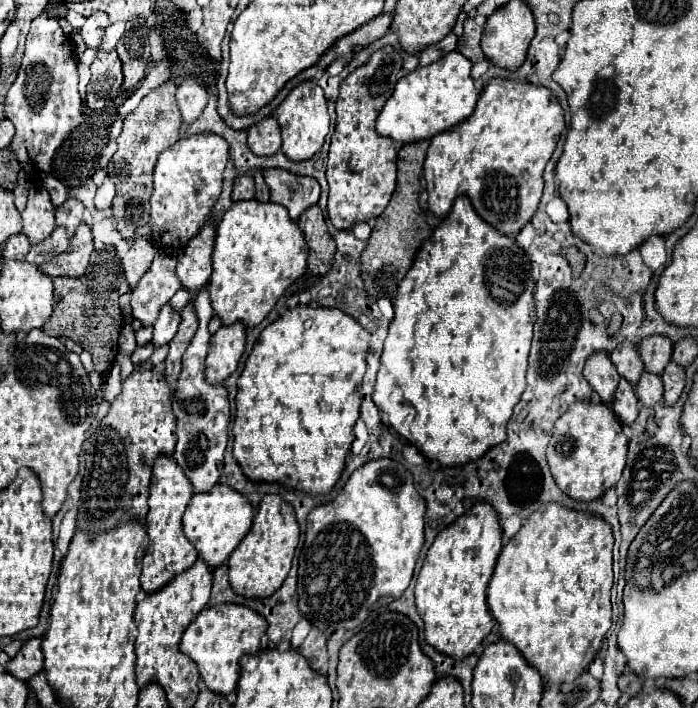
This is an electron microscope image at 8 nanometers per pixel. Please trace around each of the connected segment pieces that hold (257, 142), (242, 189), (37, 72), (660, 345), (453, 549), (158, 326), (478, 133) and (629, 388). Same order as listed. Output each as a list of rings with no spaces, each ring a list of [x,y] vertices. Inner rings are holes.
[[[273,115],[251,125],[247,135],[249,135],[247,143],[255,155],[273,155],[281,147],[279,125],[277,125],[277,119]]]
[[[245,173],[241,177],[235,179],[233,185],[233,201],[241,201],[241,199],[253,199],[255,197],[255,179],[251,173]]]
[[[47,13],[35,17],[27,35],[17,81],[7,91],[5,117],[15,125],[11,151],[31,179],[39,175],[39,171],[51,169],[51,159],[63,139],[83,121],[81,97],[77,91],[75,49],[73,45],[65,45],[67,39],[69,37],[61,31],[57,19],[47,17]]]
[[[649,335],[643,337],[643,341],[639,343],[639,353],[645,363],[645,369],[661,375],[665,365],[671,361],[673,343],[665,335]]]
[[[477,501],[435,537],[417,577],[415,605],[425,621],[425,641],[437,651],[461,659],[473,653],[493,629],[495,619],[487,607],[487,583],[501,547],[499,517],[485,501]]]
[[[169,303],[163,305],[161,311],[159,311],[159,319],[157,319],[155,325],[153,325],[153,327],[155,327],[153,345],[155,345],[155,347],[161,347],[161,345],[169,343],[169,341],[175,337],[179,325],[181,325],[181,313],[175,311]]]
[[[493,77],[473,115],[431,139],[423,165],[429,209],[437,217],[445,217],[453,199],[467,195],[487,223],[515,237],[537,211],[543,193],[543,169],[563,129],[565,115],[551,89]]]
[[[625,377],[619,379],[619,387],[615,391],[611,407],[621,419],[621,423],[633,423],[639,415],[639,399],[635,395],[635,387]]]

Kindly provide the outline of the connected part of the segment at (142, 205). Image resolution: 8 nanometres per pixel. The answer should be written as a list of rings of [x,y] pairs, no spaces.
[[[173,81],[163,83],[159,89],[151,91],[141,99],[137,109],[123,119],[123,131],[117,137],[117,153],[109,161],[109,179],[117,187],[113,199],[113,215],[119,223],[119,233],[123,239],[131,239],[141,225],[149,223],[149,199],[153,195],[153,169],[159,153],[165,147],[171,147],[179,139],[181,113],[175,99],[177,85]]]

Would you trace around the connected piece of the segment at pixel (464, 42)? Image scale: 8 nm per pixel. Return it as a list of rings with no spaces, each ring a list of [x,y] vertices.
[[[467,19],[465,21],[465,33],[463,37],[459,39],[459,53],[463,53],[471,63],[475,61],[481,61],[485,59],[481,47],[479,47],[479,41],[481,41],[481,33],[483,33],[483,27],[475,23],[475,19]]]

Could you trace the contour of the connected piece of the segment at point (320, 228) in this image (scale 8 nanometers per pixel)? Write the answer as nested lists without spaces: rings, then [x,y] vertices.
[[[311,205],[297,221],[299,229],[305,233],[309,245],[309,271],[313,275],[325,275],[333,263],[335,243],[327,231],[327,223],[323,219],[323,211],[319,205]]]

